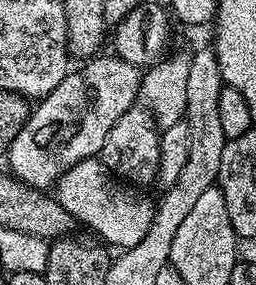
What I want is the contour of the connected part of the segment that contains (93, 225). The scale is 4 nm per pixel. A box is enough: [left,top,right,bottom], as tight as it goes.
[55,158,155,250]

